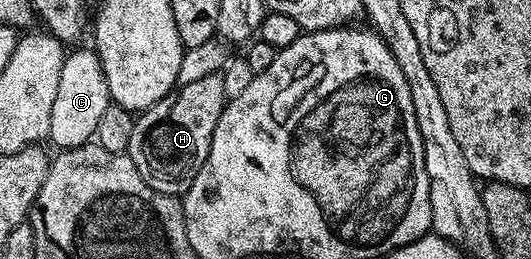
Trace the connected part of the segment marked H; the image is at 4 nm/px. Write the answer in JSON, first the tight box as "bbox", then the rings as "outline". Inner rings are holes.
{"bbox":[128,74,227,197],"outline":[[[217,74],[181,85],[173,94],[165,96],[163,100],[153,104],[151,108],[146,109],[135,119],[128,154],[132,158],[136,170],[140,170],[144,182],[148,182],[148,186],[152,186],[152,190],[156,190],[160,194],[181,197],[190,189],[196,174],[200,174],[200,170],[208,158],[216,122],[220,122],[220,114],[225,110],[227,103],[224,82],[221,75]]]}

